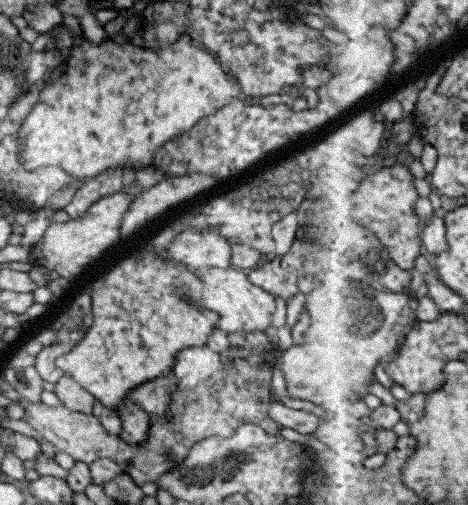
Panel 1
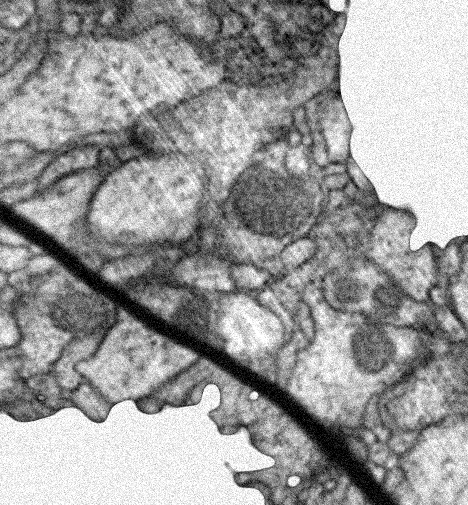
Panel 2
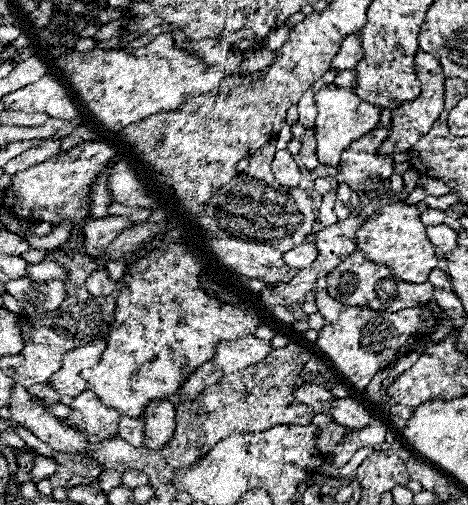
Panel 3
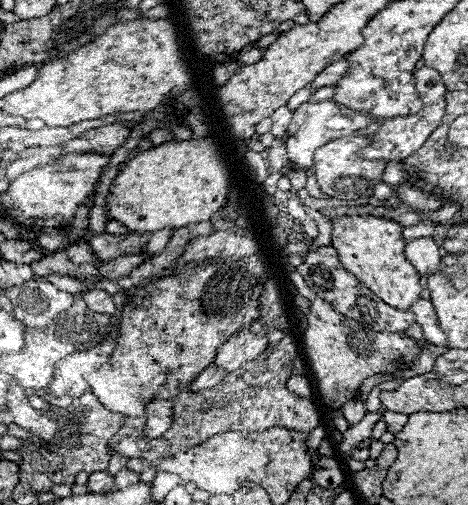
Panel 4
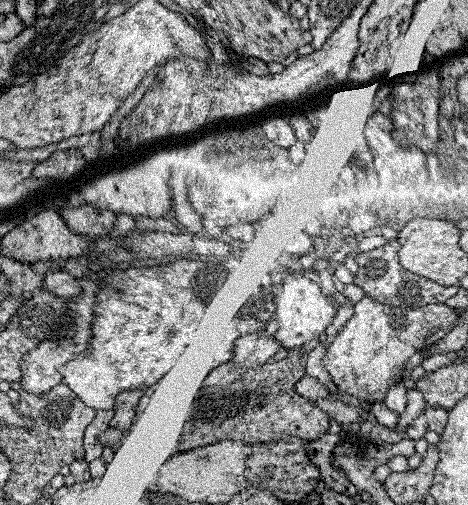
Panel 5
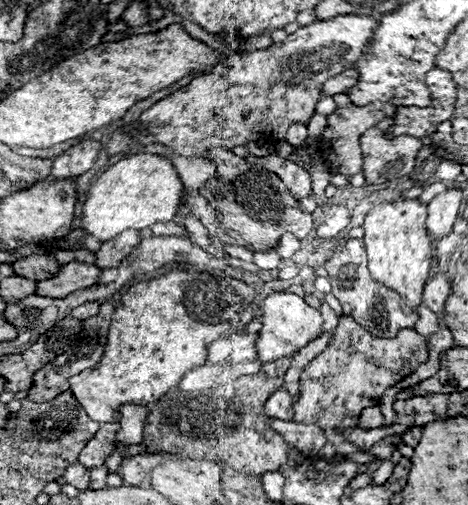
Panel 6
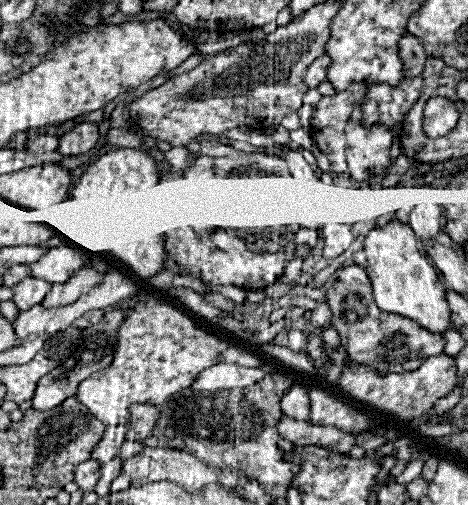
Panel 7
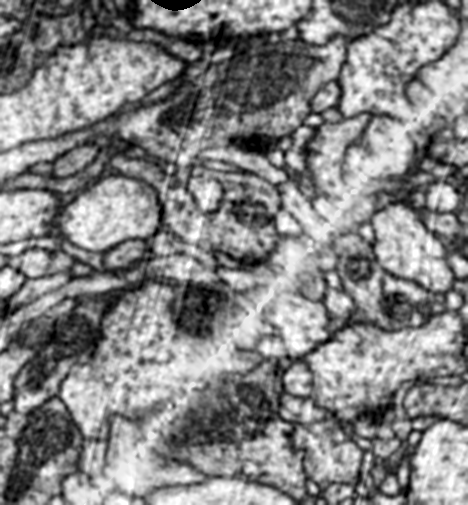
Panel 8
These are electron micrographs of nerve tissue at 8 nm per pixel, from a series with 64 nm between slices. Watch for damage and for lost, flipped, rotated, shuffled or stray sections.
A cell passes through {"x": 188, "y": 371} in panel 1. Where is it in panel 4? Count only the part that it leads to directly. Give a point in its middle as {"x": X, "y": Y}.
{"x": 243, "y": 348}

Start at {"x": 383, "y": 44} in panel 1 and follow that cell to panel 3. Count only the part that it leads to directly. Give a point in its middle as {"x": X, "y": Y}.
{"x": 350, "y": 55}

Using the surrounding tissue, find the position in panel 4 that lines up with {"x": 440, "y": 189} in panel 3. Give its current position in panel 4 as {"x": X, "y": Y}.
{"x": 432, "y": 203}

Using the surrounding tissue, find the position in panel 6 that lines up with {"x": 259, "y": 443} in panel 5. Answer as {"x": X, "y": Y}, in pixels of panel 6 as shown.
{"x": 230, "y": 464}

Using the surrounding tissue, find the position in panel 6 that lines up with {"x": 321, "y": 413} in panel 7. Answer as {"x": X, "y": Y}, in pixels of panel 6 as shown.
{"x": 300, "y": 411}

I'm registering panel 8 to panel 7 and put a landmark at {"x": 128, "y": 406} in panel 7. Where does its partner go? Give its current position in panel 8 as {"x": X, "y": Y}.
{"x": 107, "y": 417}

